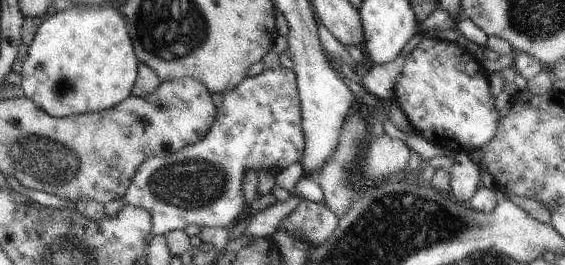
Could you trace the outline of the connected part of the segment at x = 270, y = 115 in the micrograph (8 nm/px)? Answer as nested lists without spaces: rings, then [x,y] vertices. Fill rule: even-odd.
[[[281,66],[265,69],[261,74],[247,77],[233,90],[223,94],[215,120],[208,133],[195,144],[168,157],[145,159],[132,178],[129,178],[126,195],[121,198],[129,205],[141,207],[152,216],[152,231],[155,235],[166,235],[175,229],[183,230],[190,224],[230,230],[249,209],[243,192],[243,181],[247,171],[261,172],[268,169],[280,171],[295,162],[300,162],[304,149],[302,129],[302,102],[297,90],[296,74]]]

